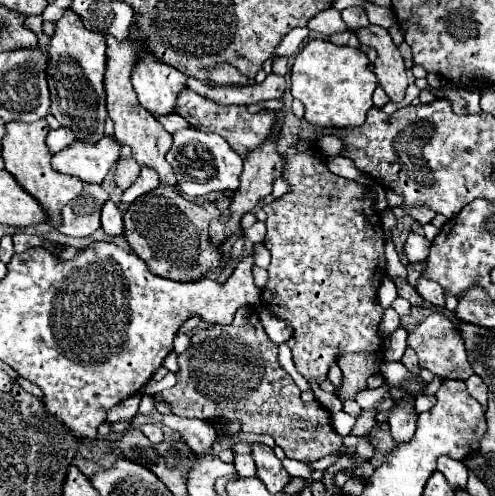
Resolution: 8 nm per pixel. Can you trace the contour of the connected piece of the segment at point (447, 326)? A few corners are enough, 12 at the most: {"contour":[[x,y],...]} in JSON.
{"contour":[[432,313],[408,335],[420,365],[442,379],[474,373],[456,325]]}

